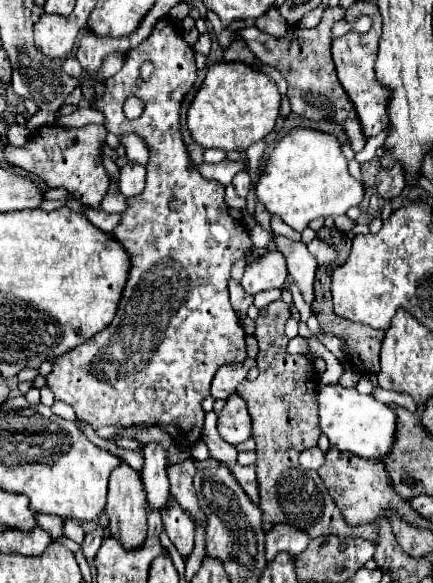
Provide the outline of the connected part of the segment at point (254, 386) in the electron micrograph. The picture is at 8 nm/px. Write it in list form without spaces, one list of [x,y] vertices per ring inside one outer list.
[[[278,299],[268,307],[260,309],[256,317],[256,341],[260,345],[256,367],[260,375],[254,381],[244,381],[238,387],[238,395],[246,401],[248,413],[252,417],[252,437],[256,441],[256,473],[260,487],[260,509],[264,521],[270,523],[290,523],[308,531],[312,537],[338,535],[338,537],[362,537],[370,543],[378,543],[378,529],[372,523],[352,527],[346,523],[344,515],[318,481],[318,473],[304,471],[298,463],[298,453],[306,447],[318,443],[318,373],[306,355],[290,355],[286,351],[288,337],[284,325],[290,319],[288,305]]]

